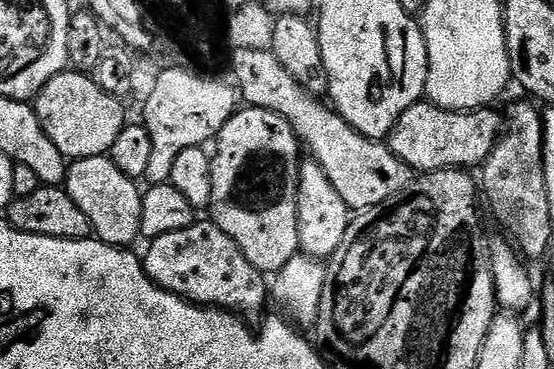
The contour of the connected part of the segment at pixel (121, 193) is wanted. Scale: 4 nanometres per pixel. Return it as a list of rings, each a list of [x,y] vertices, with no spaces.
[[[109,155],[73,161],[66,169],[64,187],[67,194],[72,198],[72,202],[76,202],[76,206],[80,206],[82,213],[88,217],[91,233],[97,239],[103,240],[105,244],[113,244],[115,248],[129,249],[130,243],[142,236],[140,214],[142,213],[143,189],[132,178],[120,174],[120,169],[112,163]]]

